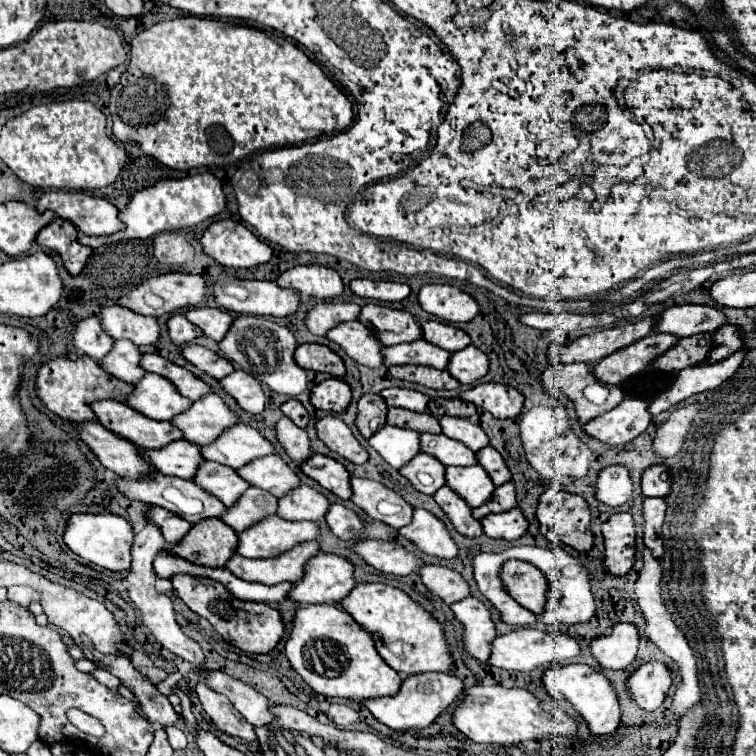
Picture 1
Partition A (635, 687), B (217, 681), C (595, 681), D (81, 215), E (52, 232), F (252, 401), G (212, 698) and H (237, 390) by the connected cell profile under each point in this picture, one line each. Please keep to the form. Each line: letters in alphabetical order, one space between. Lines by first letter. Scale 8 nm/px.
A
B
C
D
E
F H
G

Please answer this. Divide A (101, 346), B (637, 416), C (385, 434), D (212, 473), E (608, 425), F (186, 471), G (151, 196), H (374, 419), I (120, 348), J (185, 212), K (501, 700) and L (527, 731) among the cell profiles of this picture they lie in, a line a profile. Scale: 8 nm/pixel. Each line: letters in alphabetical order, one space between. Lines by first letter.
A
B E
C
D
F
G J
H
I
K L

